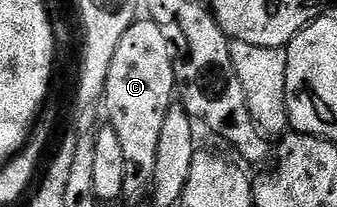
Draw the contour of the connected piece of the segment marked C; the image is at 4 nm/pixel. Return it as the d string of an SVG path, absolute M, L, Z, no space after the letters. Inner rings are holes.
M149 19L135 20L134 25L124 31L124 39L120 39L116 55L112 55L112 67L108 67L106 80L104 113L110 116L107 117L108 123L120 139L131 178L142 176L150 179L156 171L156 146L160 144L164 115L168 115L176 97L175 56L168 34Z

